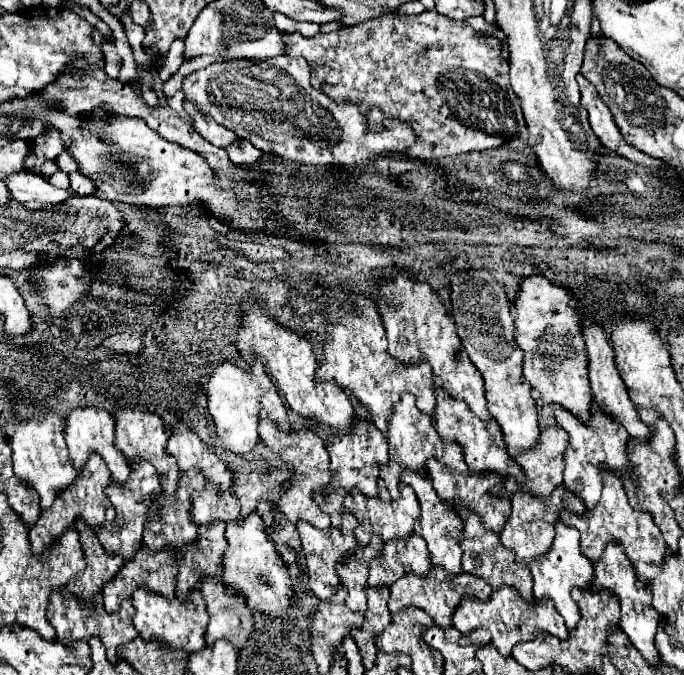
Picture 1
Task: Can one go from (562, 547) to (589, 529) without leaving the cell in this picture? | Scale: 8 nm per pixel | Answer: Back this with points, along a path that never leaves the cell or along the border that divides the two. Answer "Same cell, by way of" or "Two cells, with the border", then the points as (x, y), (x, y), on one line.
Two cells, with the border (559, 518), (570, 527), (578, 529), (581, 535), (581, 550), (594, 564)

